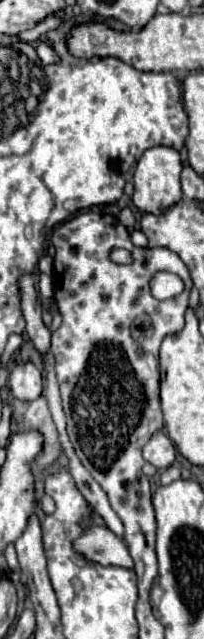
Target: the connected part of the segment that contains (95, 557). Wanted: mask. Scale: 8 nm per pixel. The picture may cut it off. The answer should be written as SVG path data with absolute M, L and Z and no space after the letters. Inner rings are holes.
M92 526L74 542L74 550L84 554L88 560L98 562L102 566L122 566L132 568L132 558L128 554L128 546L124 540L120 540L114 532L108 528Z

